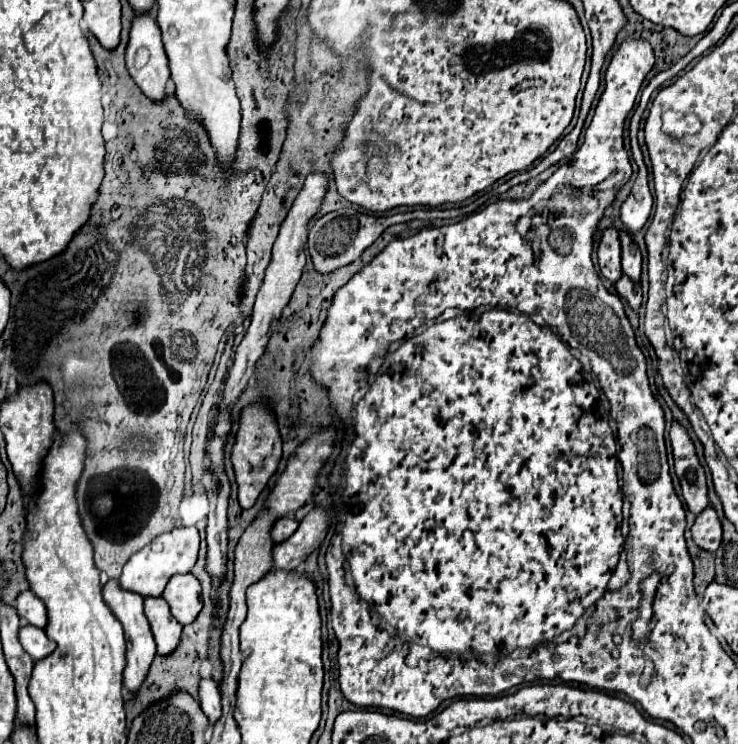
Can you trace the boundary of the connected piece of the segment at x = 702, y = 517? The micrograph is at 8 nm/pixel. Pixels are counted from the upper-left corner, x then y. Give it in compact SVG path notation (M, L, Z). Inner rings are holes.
M707 507L701 511L691 527L693 541L699 549L705 549L709 553L715 553L721 545L721 523L717 519L717 513L713 507Z

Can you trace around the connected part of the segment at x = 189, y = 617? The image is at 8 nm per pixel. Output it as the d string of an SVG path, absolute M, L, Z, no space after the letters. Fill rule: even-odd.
M187 573L187 575L173 575L165 587L163 599L169 603L173 617L181 625L189 625L199 615L203 603L201 603L201 585L199 581Z

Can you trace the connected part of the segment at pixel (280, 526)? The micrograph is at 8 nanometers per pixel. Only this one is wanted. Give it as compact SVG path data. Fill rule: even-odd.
M283 517L273 525L271 537L275 543L283 543L285 539L289 539L297 531L297 527L299 527L299 521L295 517Z

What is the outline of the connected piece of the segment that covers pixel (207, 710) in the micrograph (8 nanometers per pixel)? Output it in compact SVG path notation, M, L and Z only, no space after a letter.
M201 679L199 683L199 699L201 699L201 709L209 719L209 725L213 727L217 719L221 717L221 695L217 689L217 683L209 679Z

